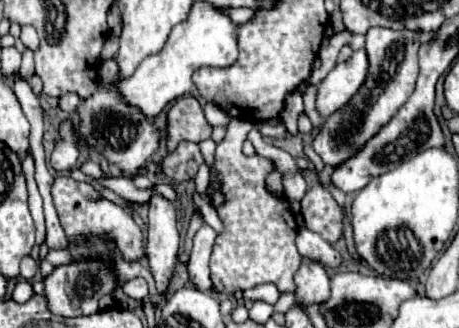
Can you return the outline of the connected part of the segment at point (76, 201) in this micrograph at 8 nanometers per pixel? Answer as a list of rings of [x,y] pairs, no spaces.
[[[57,176],[53,182],[53,204],[57,208],[59,220],[65,228],[65,234],[79,240],[81,236],[95,234],[95,236],[107,236],[117,242],[117,248],[123,252],[125,260],[141,260],[145,258],[145,238],[143,230],[137,226],[131,214],[127,214],[121,206],[109,202],[103,198],[93,186],[85,182],[77,182],[71,176]]]

